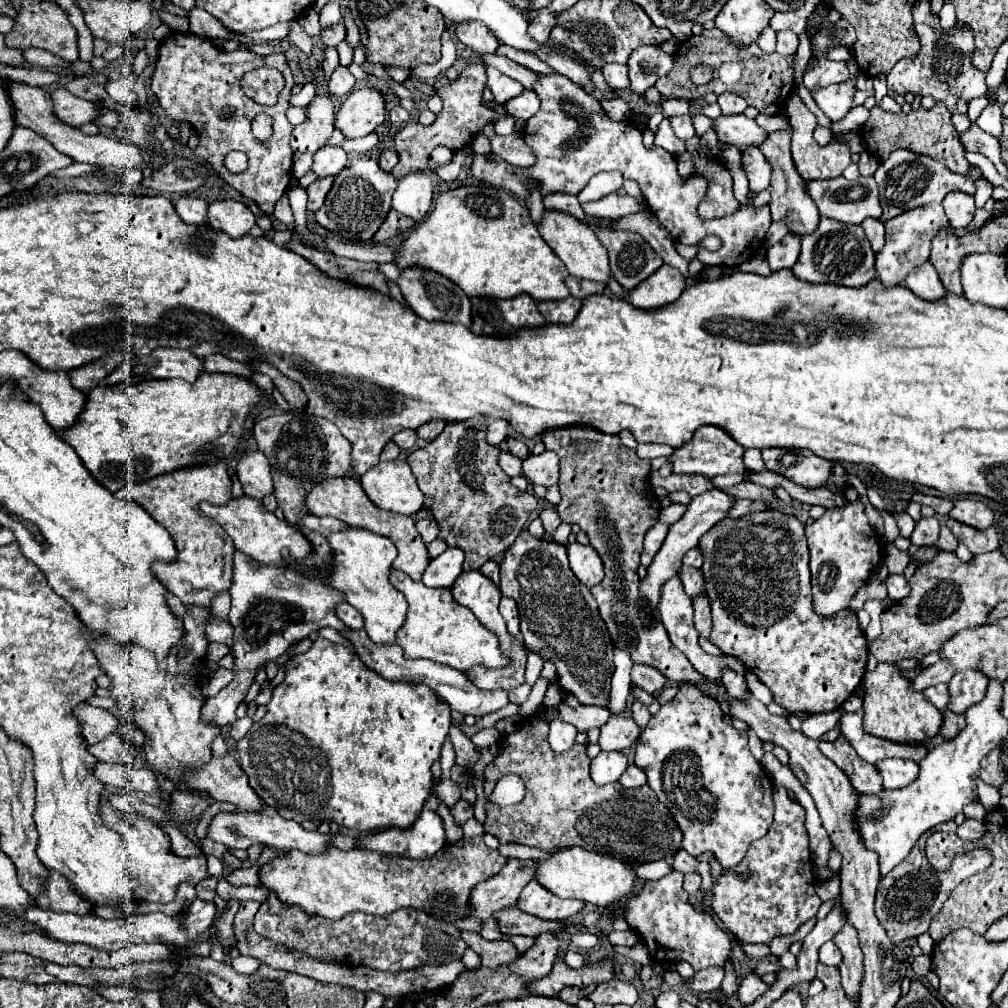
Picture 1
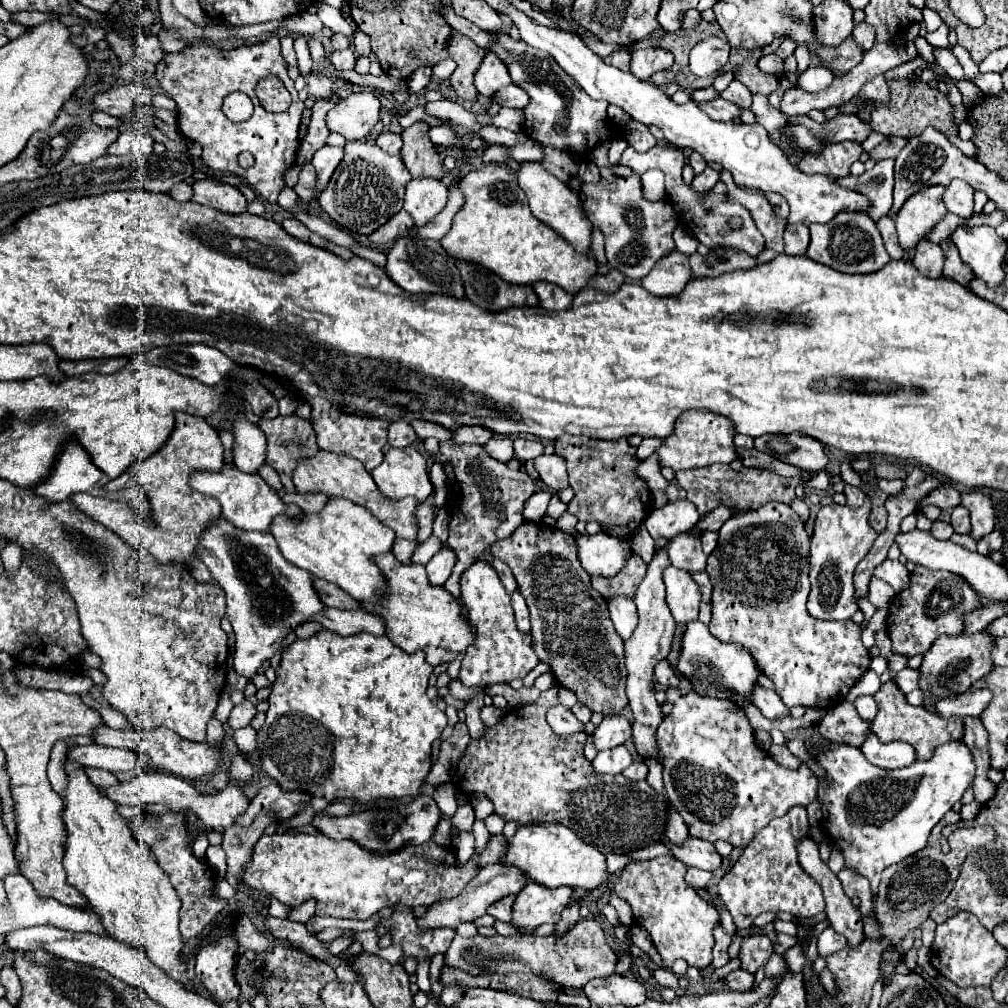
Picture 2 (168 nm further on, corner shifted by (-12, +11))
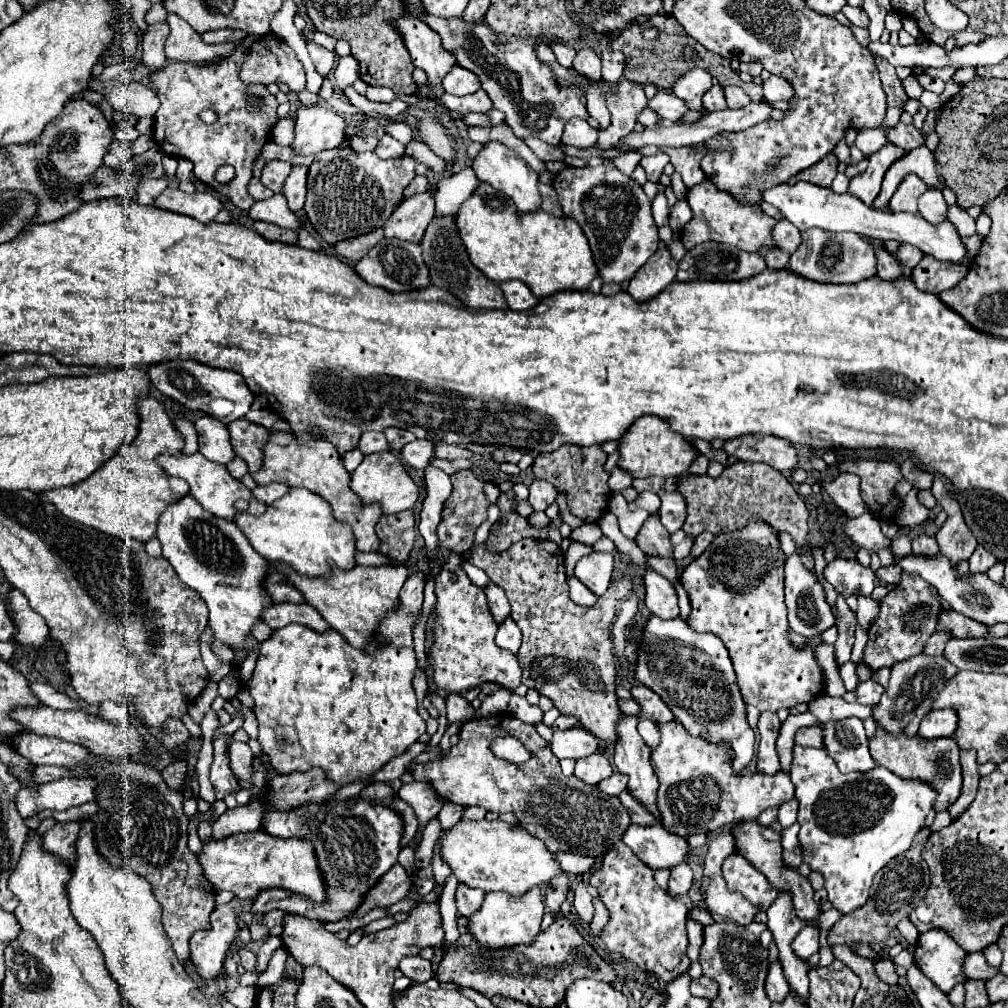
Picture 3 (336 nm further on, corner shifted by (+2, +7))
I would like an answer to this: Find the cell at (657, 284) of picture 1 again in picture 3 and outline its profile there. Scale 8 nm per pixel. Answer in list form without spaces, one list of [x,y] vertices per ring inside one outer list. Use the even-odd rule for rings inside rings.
[[[659,248],[631,278],[627,292],[639,302],[655,298],[675,280],[677,266],[679,262],[671,256],[669,248]]]

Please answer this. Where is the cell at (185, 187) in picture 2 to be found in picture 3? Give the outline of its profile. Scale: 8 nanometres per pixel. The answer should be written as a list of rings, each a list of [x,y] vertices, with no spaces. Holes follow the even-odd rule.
[[[159,178],[159,180],[141,180],[141,184],[137,186],[137,202],[141,204],[153,204],[155,198],[167,188],[167,178]]]

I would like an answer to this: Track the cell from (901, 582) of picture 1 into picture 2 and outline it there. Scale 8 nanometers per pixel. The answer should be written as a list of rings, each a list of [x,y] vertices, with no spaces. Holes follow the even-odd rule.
[[[885,560],[883,564],[879,564],[873,570],[873,576],[881,578],[889,586],[893,586],[895,592],[905,590],[907,582],[909,582],[909,572],[907,572],[907,568],[899,560]]]

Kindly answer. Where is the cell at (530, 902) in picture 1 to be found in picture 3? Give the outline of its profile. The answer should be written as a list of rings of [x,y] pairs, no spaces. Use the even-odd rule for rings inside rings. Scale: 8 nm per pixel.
[[[533,888],[523,896],[487,892],[481,910],[469,918],[469,922],[471,922],[469,932],[473,934],[473,938],[479,944],[489,946],[489,948],[529,944],[539,934],[543,912],[545,912],[545,904],[543,904],[543,894],[539,888]]]

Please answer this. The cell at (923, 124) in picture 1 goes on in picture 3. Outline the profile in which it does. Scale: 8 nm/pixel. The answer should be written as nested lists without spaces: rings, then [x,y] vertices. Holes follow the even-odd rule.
[[[877,58],[877,68],[879,68],[879,76],[881,76],[881,84],[883,84],[883,90],[887,94],[887,104],[889,106],[895,106],[895,108],[901,108],[905,106],[905,102],[909,100],[909,96],[905,94],[905,88],[901,84],[901,80],[897,78],[895,74],[895,68],[889,66],[885,60]]]

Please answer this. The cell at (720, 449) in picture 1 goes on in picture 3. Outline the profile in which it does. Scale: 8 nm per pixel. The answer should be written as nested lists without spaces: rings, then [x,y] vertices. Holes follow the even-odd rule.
[[[657,416],[639,418],[619,442],[621,442],[619,468],[625,468],[635,478],[647,478],[647,476],[671,478],[671,476],[685,474],[691,468],[691,464],[695,462],[695,458],[699,456],[687,438],[683,438],[675,430],[671,430],[671,426],[663,418],[657,418]]]

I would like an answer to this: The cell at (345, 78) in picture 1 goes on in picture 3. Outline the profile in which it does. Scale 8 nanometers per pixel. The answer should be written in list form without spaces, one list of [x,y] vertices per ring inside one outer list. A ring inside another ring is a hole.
[[[307,42],[307,50],[309,50],[309,56],[315,64],[315,70],[321,74],[321,76],[327,76],[333,68],[335,68],[335,52],[329,52],[321,46],[317,46],[315,42]]]

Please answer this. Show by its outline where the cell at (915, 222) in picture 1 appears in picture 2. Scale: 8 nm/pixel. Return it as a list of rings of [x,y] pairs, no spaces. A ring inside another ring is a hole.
[[[943,186],[923,188],[901,206],[895,224],[899,242],[905,250],[915,248],[919,240],[923,240],[925,234],[947,214],[947,208],[941,200],[943,190]]]

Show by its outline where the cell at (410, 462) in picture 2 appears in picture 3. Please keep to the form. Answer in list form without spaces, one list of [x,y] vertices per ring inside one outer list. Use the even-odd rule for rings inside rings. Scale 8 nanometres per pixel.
[[[377,452],[367,454],[365,460],[357,470],[351,472],[351,490],[365,502],[379,502],[385,514],[397,514],[403,510],[411,510],[413,504],[419,498],[419,488],[413,482],[413,478],[407,474],[405,466],[401,464],[399,456],[395,452]]]

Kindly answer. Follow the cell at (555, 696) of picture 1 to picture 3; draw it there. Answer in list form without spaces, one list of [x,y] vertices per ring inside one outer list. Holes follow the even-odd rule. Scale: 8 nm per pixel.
[[[507,712],[465,722],[459,732],[459,744],[451,746],[449,756],[425,762],[425,766],[417,764],[409,768],[415,780],[431,782],[443,800],[461,806],[481,806],[497,814],[515,814],[521,828],[541,838],[551,852],[577,852],[601,858],[613,842],[623,838],[631,824],[631,814],[617,796],[609,798],[607,794],[601,794],[597,786],[589,786],[575,776],[565,778],[559,758],[551,754],[549,742],[537,734],[535,726],[529,726]],[[507,736],[517,738],[531,752],[531,758],[521,766],[497,758],[491,750],[495,738]]]

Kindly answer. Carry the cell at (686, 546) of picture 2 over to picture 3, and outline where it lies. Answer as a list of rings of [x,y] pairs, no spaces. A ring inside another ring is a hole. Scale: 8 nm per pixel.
[[[653,514],[641,526],[635,542],[647,556],[653,554],[653,556],[663,556],[663,558],[673,558],[673,544],[669,542],[669,538],[671,534],[663,528],[663,524],[659,522],[659,516]]]

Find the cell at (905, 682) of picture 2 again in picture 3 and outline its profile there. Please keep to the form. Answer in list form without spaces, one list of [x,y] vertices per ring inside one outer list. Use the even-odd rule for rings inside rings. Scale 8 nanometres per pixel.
[[[875,680],[859,682],[859,686],[857,686],[857,696],[859,696],[861,704],[877,704],[883,692],[885,692],[885,688]]]

